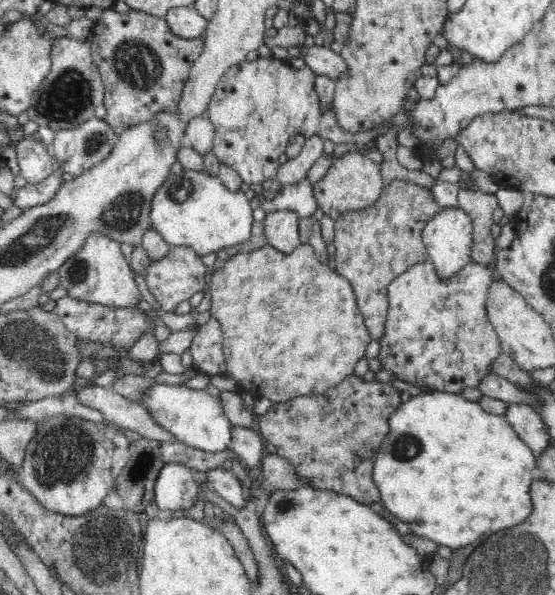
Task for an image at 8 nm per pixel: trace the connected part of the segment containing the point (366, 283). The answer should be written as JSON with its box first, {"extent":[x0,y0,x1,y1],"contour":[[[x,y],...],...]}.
{"extent":[333,181,442,340],"contour":[[[392,181],[384,187],[375,205],[361,213],[345,214],[335,221],[333,244],[336,247],[334,270],[354,288],[358,312],[372,340],[383,336],[387,313],[387,289],[412,264],[430,260],[421,231],[432,217],[442,211],[431,191],[420,185]]]}

